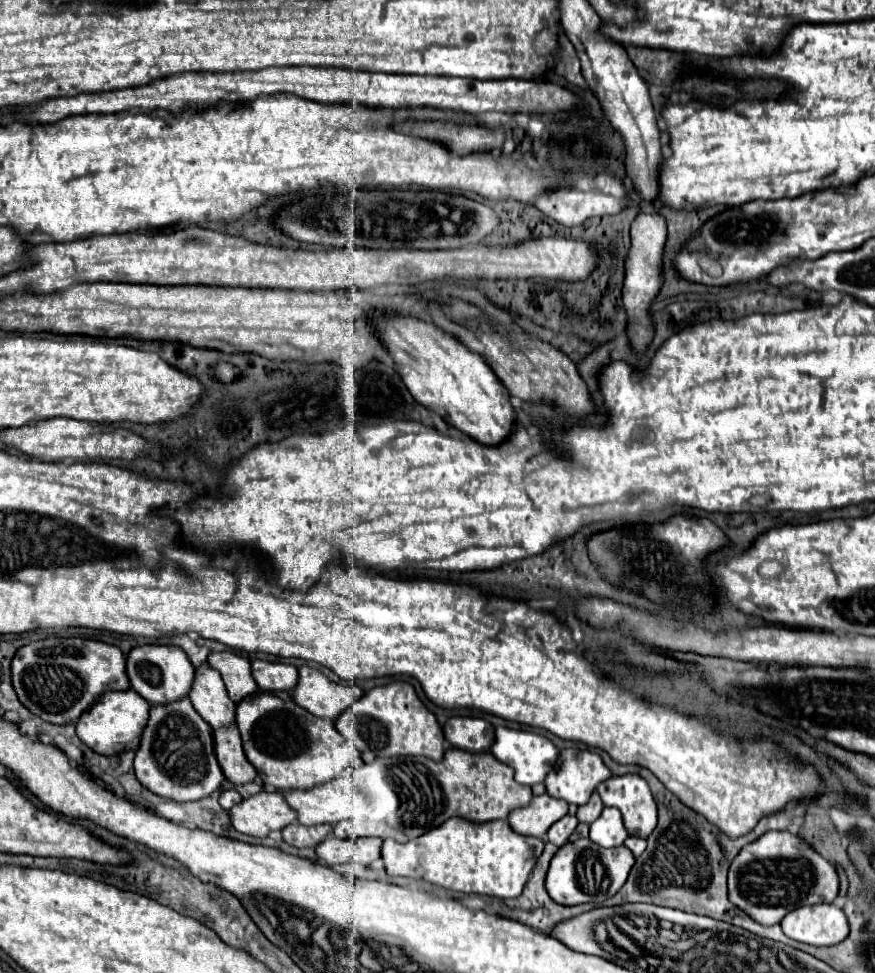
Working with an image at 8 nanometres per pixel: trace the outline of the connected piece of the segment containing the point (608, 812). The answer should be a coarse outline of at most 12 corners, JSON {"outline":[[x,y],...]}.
{"outline":[[605,807],[591,823],[589,837],[601,847],[617,847],[629,837],[621,813]]}

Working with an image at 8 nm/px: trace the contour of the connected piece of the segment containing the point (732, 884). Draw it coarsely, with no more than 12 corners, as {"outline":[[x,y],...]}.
{"outline":[[769,831],[729,867],[761,925],[833,903],[839,875],[803,837]]}

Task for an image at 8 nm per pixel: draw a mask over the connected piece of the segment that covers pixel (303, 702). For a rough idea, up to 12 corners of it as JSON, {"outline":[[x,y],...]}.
{"outline":[[299,667],[297,705],[335,721],[361,695],[357,685],[333,683]]}

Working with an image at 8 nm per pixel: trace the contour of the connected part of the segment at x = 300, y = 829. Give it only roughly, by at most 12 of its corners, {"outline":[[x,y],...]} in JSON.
{"outline":[[291,823],[283,839],[293,847],[315,847],[333,831],[331,825]]}

